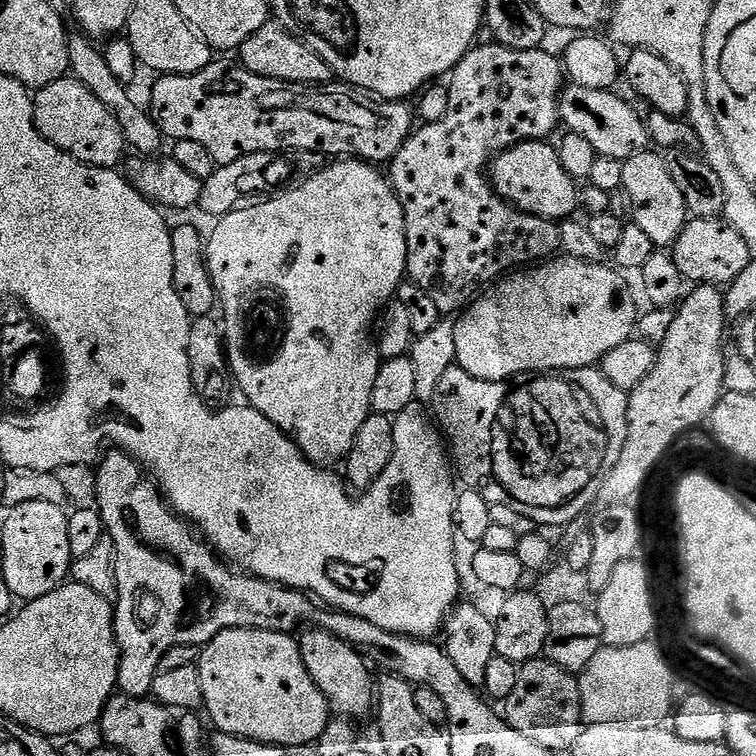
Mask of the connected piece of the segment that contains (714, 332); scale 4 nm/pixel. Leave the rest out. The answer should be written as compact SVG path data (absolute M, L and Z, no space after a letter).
M696 286L685 295L675 309L672 321L664 332L664 341L658 344L656 361L650 374L632 389L628 397L628 437L626 446L622 446L622 454L618 454L618 462L614 470L610 470L598 488L598 496L608 506L624 506L631 496L636 496L644 488L652 467L668 452L668 447L677 441L692 427L705 423L707 415L716 408L724 392L724 292L716 286Z

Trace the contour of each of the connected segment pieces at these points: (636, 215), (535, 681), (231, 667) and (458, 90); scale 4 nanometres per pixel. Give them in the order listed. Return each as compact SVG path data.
M649 150L623 161L623 166L622 192L632 203L631 223L642 229L657 249L671 249L688 223L690 213L682 198L682 190L678 190L674 178L670 178L667 159L659 151Z
M547 658L531 660L519 669L514 694L503 701L502 708L508 725L518 730L522 738L538 742L538 746L553 754L567 753L578 742L582 731L580 685L575 675L565 672Z
M257 628L222 630L211 642L203 645L198 667L204 695L202 708L203 711L208 711L213 724L211 727L215 731L291 750L299 744L311 745L329 724L328 702L318 690L318 686L314 686L302 662L300 645L289 633Z
M495 42L487 43L474 46L462 58L462 62L458 62L458 66L452 69L450 79L446 84L448 90L446 118L442 118L436 124L424 124L423 126L417 127L412 135L406 138L402 150L398 150L396 157L390 161L390 167L386 172L387 179L392 185L392 191L396 193L398 202L402 206L402 214L406 222L406 242L408 243L407 279L422 290L426 290L427 296L434 301L434 306L438 306L438 310L442 314L452 314L448 312L453 312L453 314L459 313L475 301L478 293L485 286L499 281L501 277L511 273L513 270L520 270L525 266L532 266L537 262L544 262L549 258L555 257L560 246L560 229L553 221L544 220L540 216L533 216L530 212L519 212L518 209L512 207L507 201L501 200L492 191L492 186L486 173L489 171L493 159L499 156L501 152L512 148L516 144L522 144L525 140L547 141L549 139L548 135L555 128L559 129L561 127L560 93L566 87L566 73L561 57L559 55L551 56L550 53L544 52L545 50L541 50L540 48L520 51L507 48L504 44Z

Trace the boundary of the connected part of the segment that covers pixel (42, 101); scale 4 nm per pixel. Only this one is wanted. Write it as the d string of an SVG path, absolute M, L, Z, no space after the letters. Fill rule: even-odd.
M65 78L50 82L35 93L32 109L36 131L42 134L42 138L58 146L58 150L70 154L78 162L89 164L91 168L115 169L116 163L125 159L125 140L114 115L79 81Z

